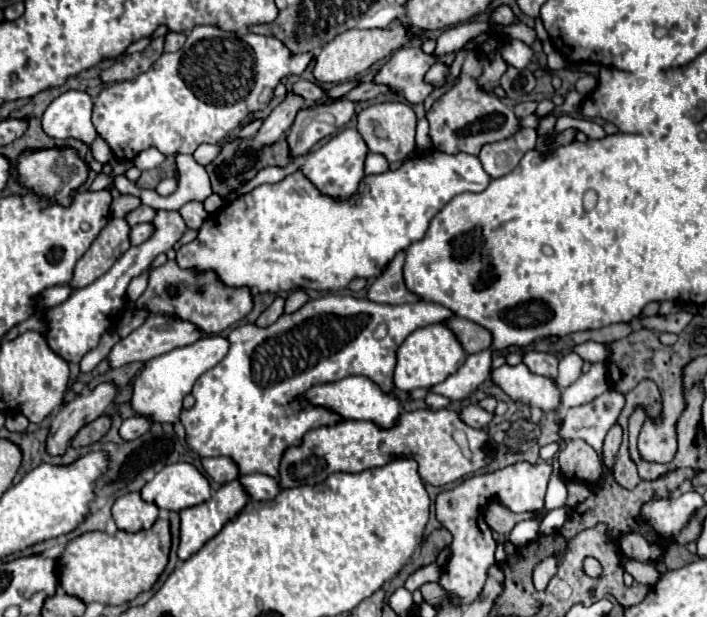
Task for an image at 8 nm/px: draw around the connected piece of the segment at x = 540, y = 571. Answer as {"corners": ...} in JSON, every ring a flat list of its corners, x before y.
{"corners":[[558,556,544,558,534,570,534,586,541,597,544,597,546,586,552,580,552,576,556,576,558,572,558,560,560,560]]}

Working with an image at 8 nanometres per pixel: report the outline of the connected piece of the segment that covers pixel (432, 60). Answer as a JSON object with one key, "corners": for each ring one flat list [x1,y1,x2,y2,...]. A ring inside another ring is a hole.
{"corners":[[402,46,378,70,378,74,374,76,374,84,384,84,392,94,400,94,402,98,406,98,406,102,420,104,434,90,434,86,424,80,426,72,438,62,452,66,454,58,454,52,436,56,424,54,420,46]]}

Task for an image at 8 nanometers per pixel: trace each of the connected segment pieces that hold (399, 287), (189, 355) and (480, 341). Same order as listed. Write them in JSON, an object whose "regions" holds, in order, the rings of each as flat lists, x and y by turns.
{"regions":[[[398,252,388,268,374,280,368,288,368,300,378,304,406,304,420,300,418,296,410,294,402,280,402,266,404,266,404,252]],[[216,334,216,336,202,336,196,344,188,344,184,348,174,348,172,352,166,352,164,356,148,360,134,380,132,400,130,400,132,410,140,416,146,416,150,422,176,424,180,420,184,396,192,392,194,382,208,368,216,366,228,354,228,350,230,350,228,338]],[[454,316,452,320,448,320,448,328,452,328,468,354,478,354,492,346,492,334,480,324]]]}

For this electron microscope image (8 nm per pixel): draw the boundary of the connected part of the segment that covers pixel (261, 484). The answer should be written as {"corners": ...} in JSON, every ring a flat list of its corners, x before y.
{"corners":[[248,474,240,478,252,500,272,500,280,494,280,482,264,474]]}

